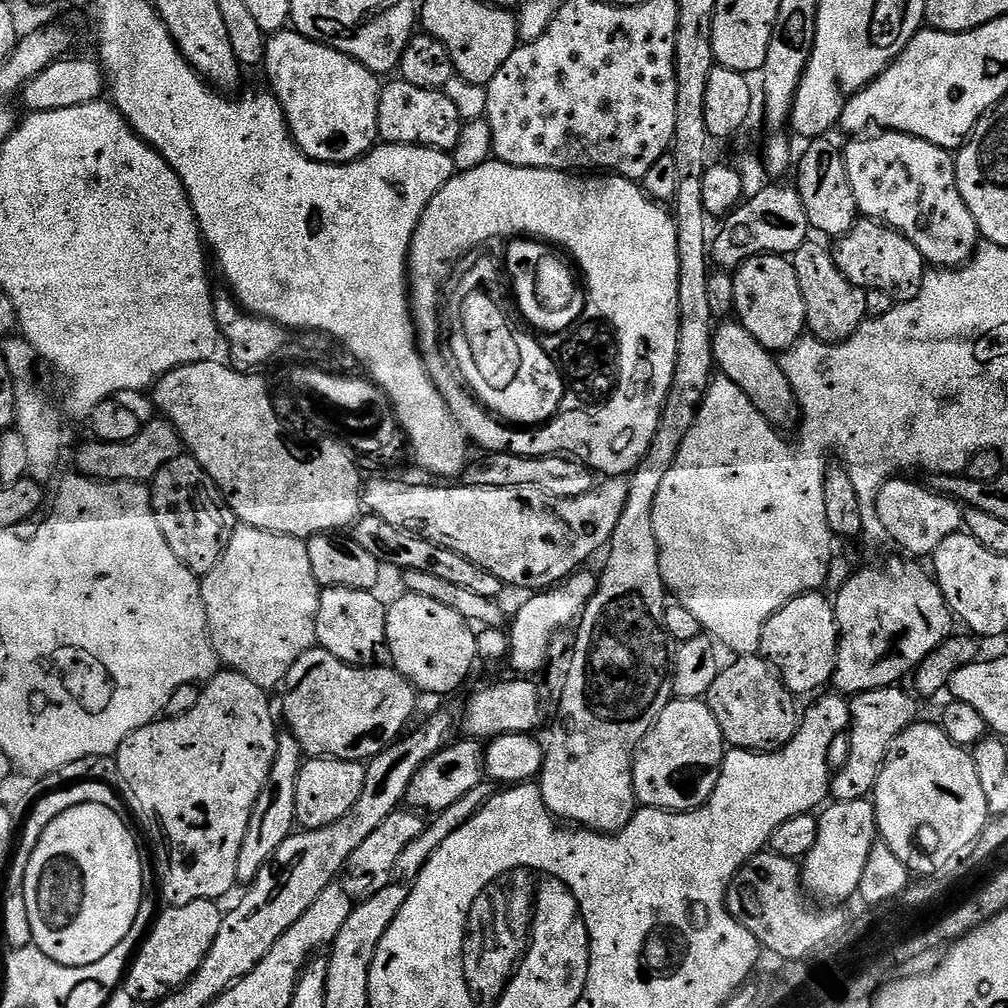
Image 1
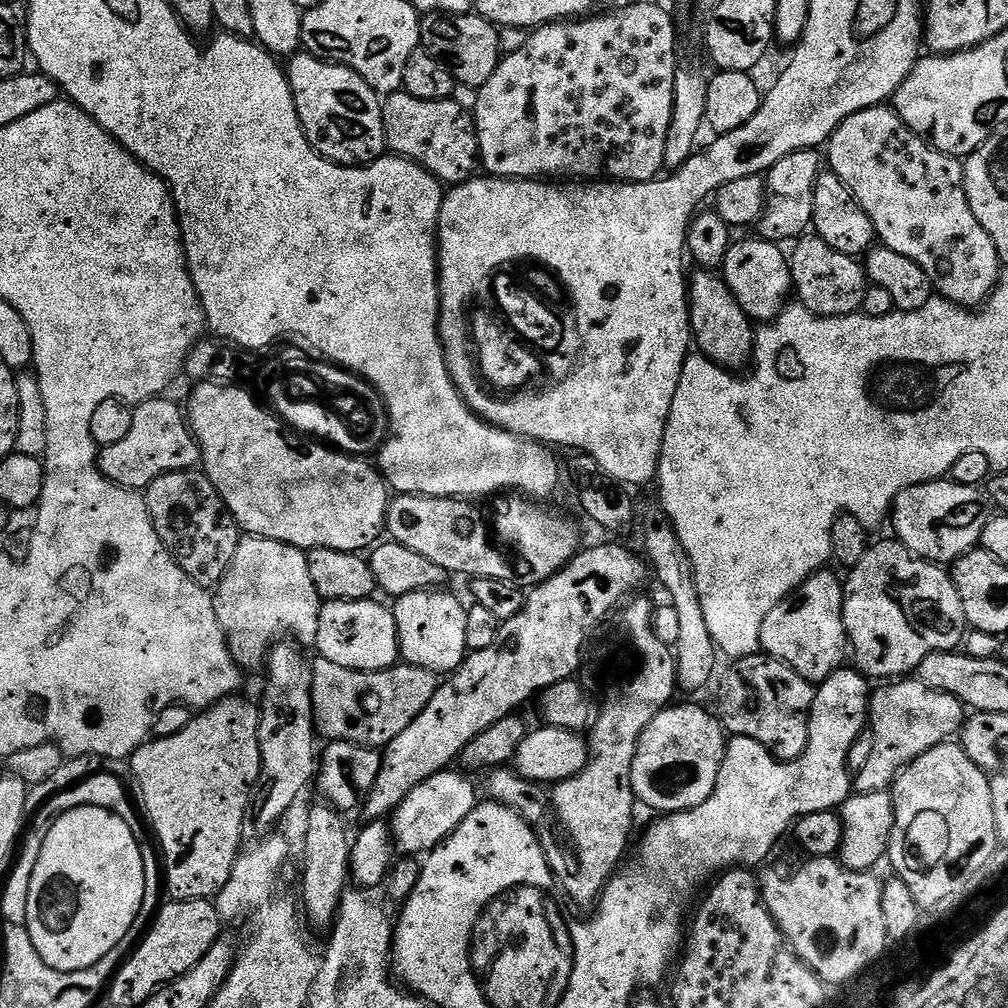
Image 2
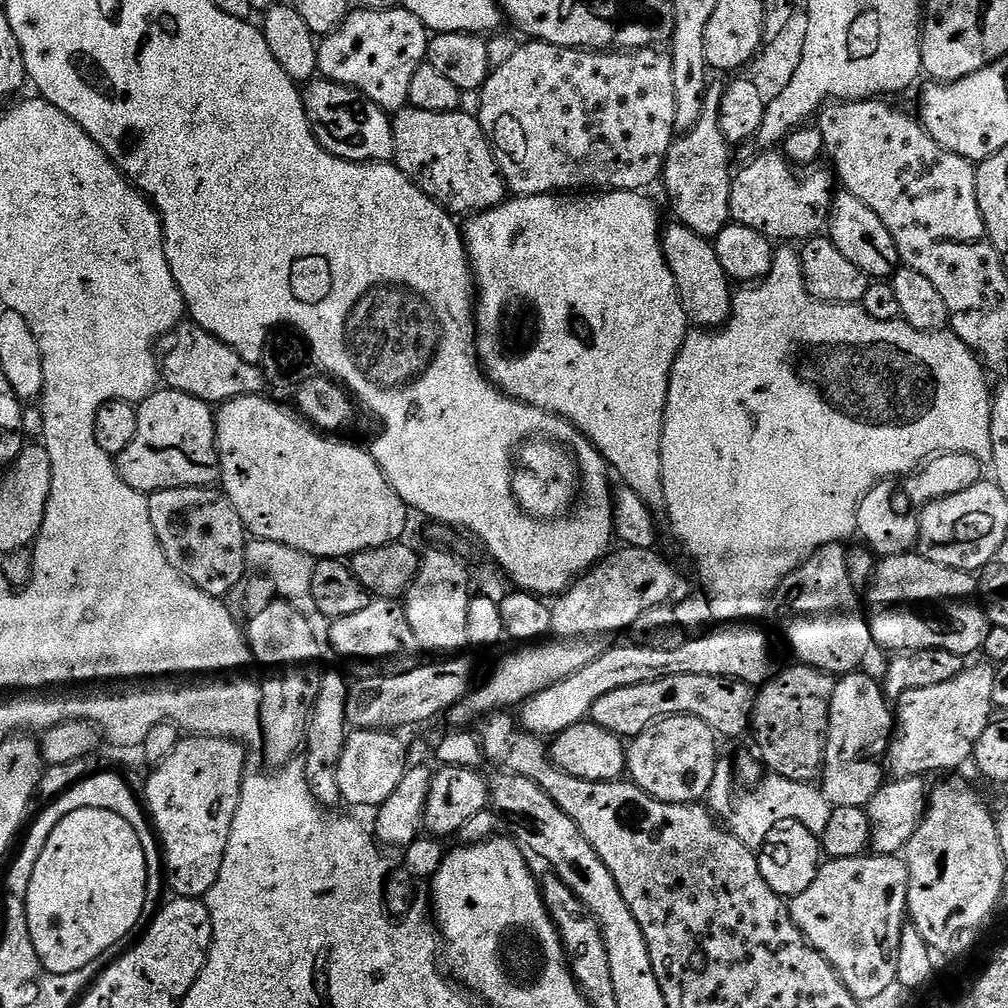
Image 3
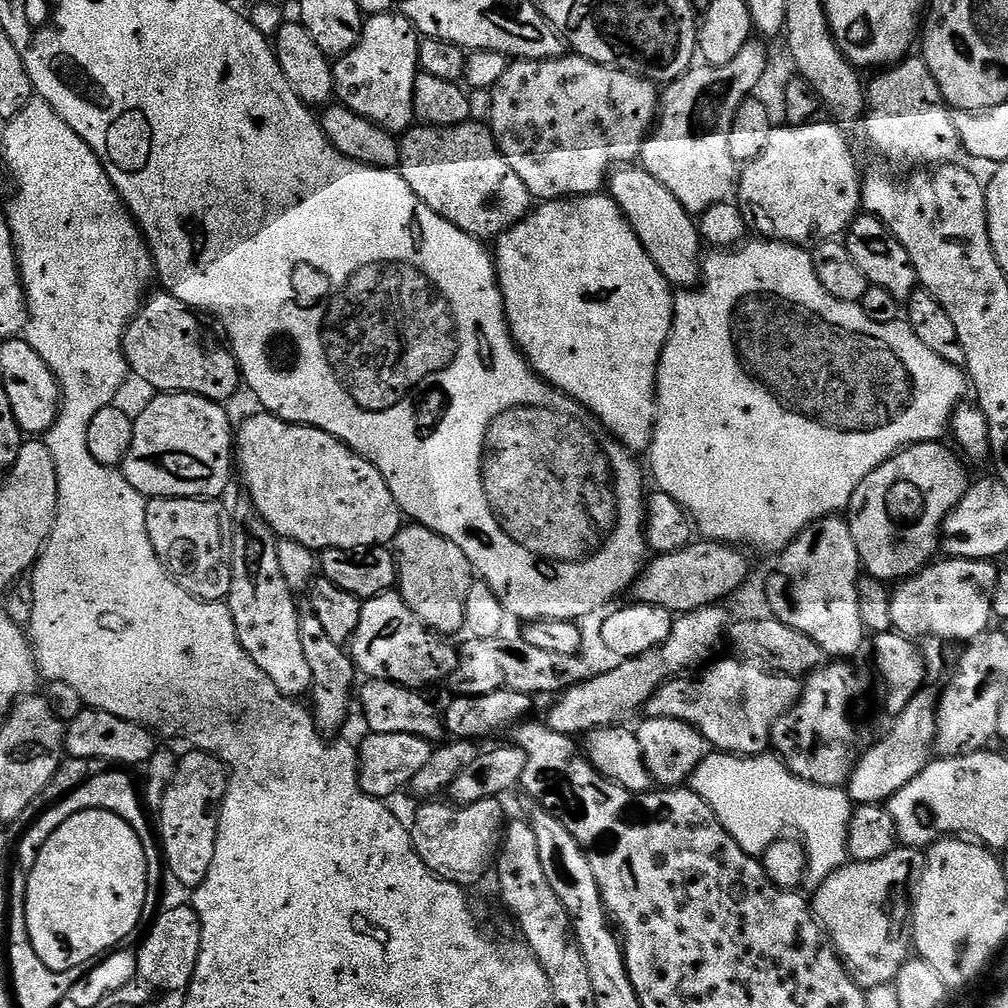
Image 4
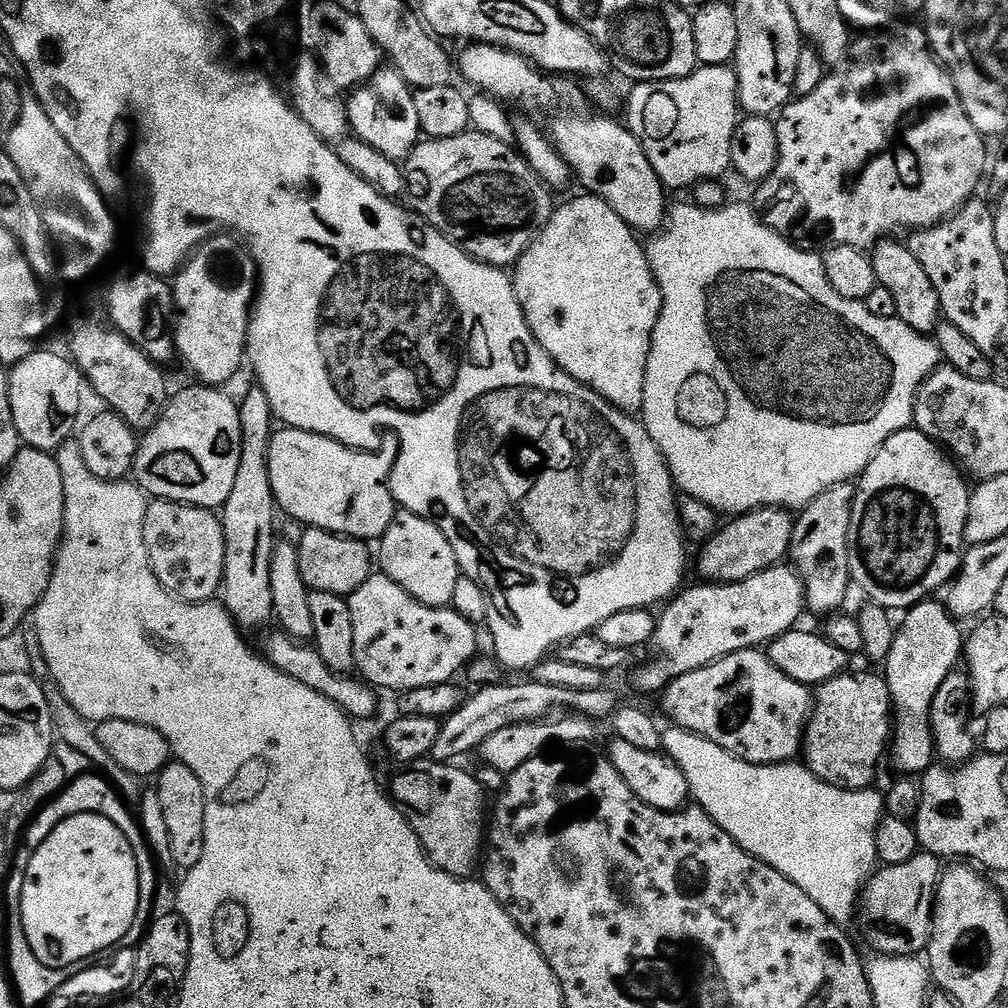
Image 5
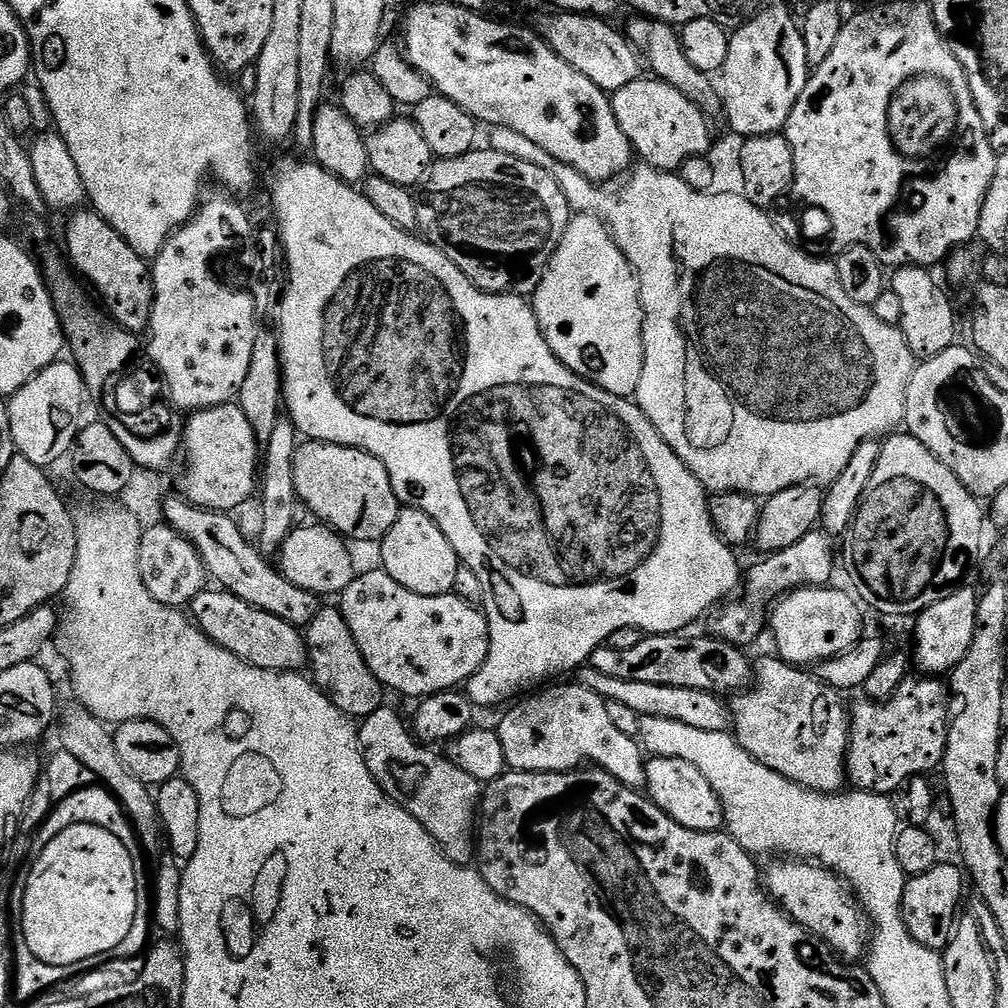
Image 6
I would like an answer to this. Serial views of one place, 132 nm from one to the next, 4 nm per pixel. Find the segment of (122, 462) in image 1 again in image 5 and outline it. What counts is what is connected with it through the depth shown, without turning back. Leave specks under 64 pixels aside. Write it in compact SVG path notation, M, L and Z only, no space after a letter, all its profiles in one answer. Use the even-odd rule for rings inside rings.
M216 386L184 388L164 405L158 423L143 433L136 450L134 480L149 497L173 500L176 504L193 504L199 508L223 509L234 477L238 474L238 458L242 456L240 405Z

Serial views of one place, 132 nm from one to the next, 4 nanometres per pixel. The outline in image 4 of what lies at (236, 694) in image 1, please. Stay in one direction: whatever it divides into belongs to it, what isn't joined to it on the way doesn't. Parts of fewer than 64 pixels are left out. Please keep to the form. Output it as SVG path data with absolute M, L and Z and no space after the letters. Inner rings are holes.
M188 750L185 756L179 757L174 774L166 790L158 815L158 843L162 849L162 860L172 871L172 876L187 890L194 890L206 878L210 870L210 862L214 862L214 846L216 845L216 821L220 811L220 803L224 801L224 790L228 786L226 769L215 755L199 750Z

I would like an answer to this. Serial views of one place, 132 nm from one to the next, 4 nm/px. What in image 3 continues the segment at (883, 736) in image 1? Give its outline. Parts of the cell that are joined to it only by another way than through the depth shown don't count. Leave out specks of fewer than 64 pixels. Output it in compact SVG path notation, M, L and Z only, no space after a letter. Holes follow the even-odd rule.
M991 663L976 664L965 667L950 682L941 682L939 686L926 686L922 690L906 690L894 704L894 732L892 749L888 752L888 760L897 777L927 777L927 772L948 772L951 768L960 768L973 759L978 738L982 738L982 730L994 719L994 678L995 667Z

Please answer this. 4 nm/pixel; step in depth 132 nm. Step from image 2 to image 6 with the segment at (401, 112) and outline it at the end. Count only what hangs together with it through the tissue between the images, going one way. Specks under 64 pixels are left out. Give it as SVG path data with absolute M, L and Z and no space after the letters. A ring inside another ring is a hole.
M473 150L458 158L437 159L423 181L424 200L419 201L418 222L423 239L433 244L476 288L484 292L498 292L531 297L540 284L540 276L548 266L554 250L562 242L570 219L570 209L562 186L530 162L510 158L510 154L491 150Z

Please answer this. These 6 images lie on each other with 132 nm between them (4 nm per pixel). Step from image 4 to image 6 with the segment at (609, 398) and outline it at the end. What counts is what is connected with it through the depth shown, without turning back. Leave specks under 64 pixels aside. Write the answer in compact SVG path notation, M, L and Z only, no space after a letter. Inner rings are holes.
M576 214L569 219L562 242L554 250L547 268L541 274L540 284L535 292L532 293L530 303L536 315L538 326L546 338L550 350L574 375L580 376L584 380L589 380L594 386L598 386L615 396L635 397L638 390L638 382L642 378L642 366L644 365L644 311L640 305L640 282L636 273L632 270L632 263L622 254L622 250L614 242L612 233L604 225L604 221L591 214Z

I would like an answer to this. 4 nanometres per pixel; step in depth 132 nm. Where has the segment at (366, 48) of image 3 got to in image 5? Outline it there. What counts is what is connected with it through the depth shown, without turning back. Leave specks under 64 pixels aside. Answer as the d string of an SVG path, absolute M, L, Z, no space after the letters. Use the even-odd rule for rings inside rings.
M381 66L365 84L347 97L348 126L355 139L369 144L378 154L403 162L422 139L418 110L414 106L411 88L391 66Z

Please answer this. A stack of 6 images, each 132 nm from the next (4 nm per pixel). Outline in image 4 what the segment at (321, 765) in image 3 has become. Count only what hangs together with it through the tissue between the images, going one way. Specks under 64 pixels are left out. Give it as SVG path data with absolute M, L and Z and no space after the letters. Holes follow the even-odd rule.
M304 606L299 611L298 634L302 638L302 650L306 654L306 662L310 662L312 675L310 711L316 717L316 727L321 733L336 734L339 733L336 731L347 722L348 711L354 708L354 689L358 684L358 679L356 680L358 669L352 663L351 655L342 645L328 637L326 630L322 627L322 622L318 622L311 607Z

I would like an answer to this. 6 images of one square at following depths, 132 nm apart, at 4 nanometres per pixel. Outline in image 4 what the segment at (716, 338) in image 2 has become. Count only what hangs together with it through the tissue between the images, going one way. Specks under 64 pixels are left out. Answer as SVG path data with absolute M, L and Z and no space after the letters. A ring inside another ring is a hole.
M642 166L615 169L606 181L606 188L630 222L646 254L650 254L654 266L658 266L673 289L695 287L702 278L702 237L697 221L684 209L682 202L678 202L678 198L674 198L674 194L670 194L670 190L666 190L666 186L662 186L662 182Z

